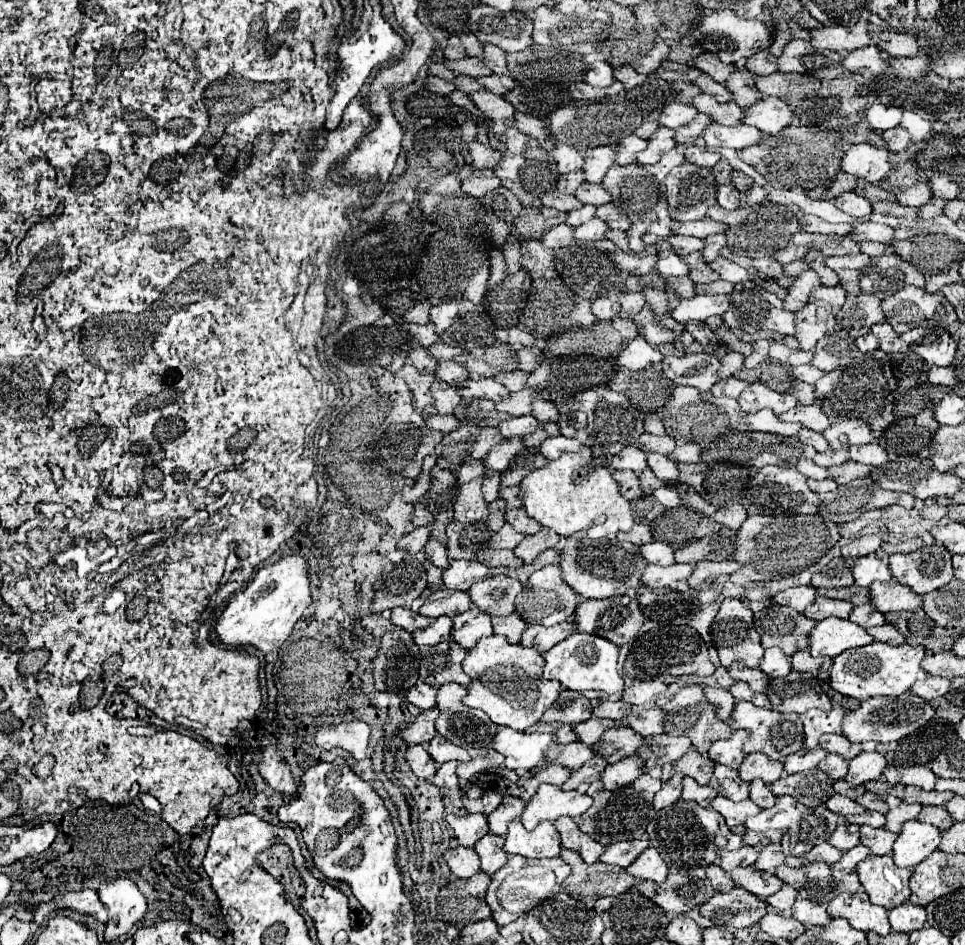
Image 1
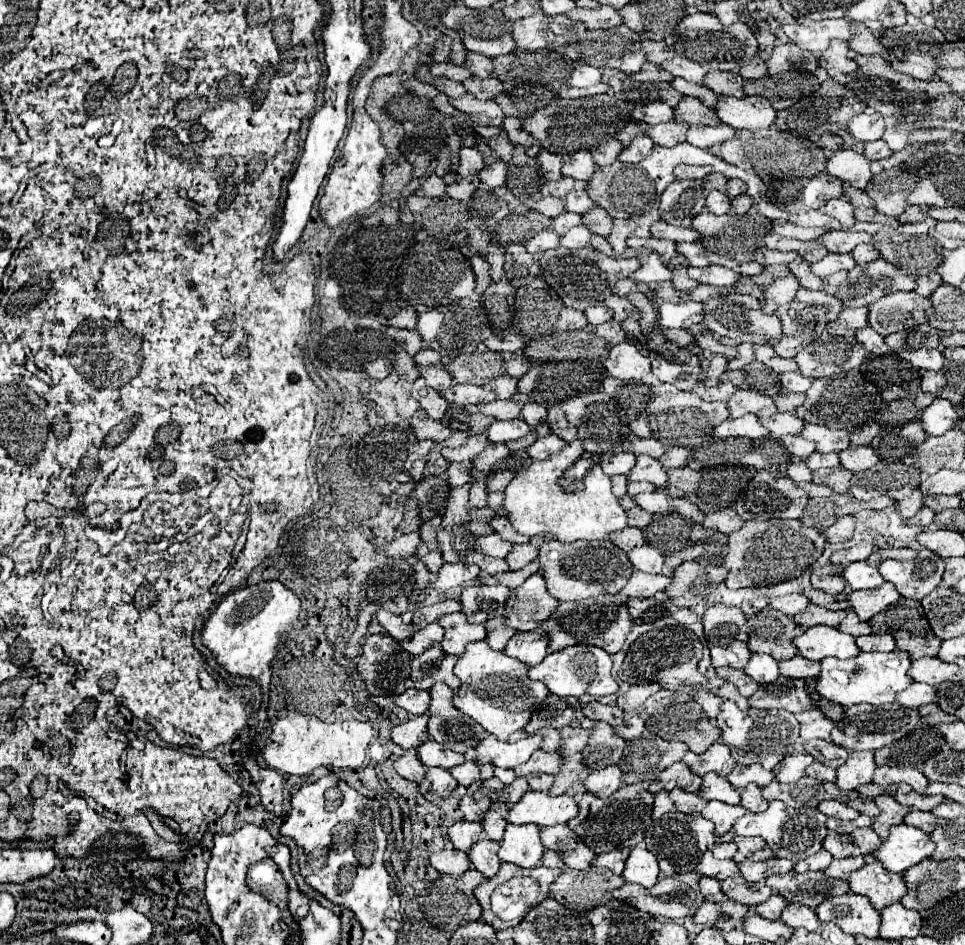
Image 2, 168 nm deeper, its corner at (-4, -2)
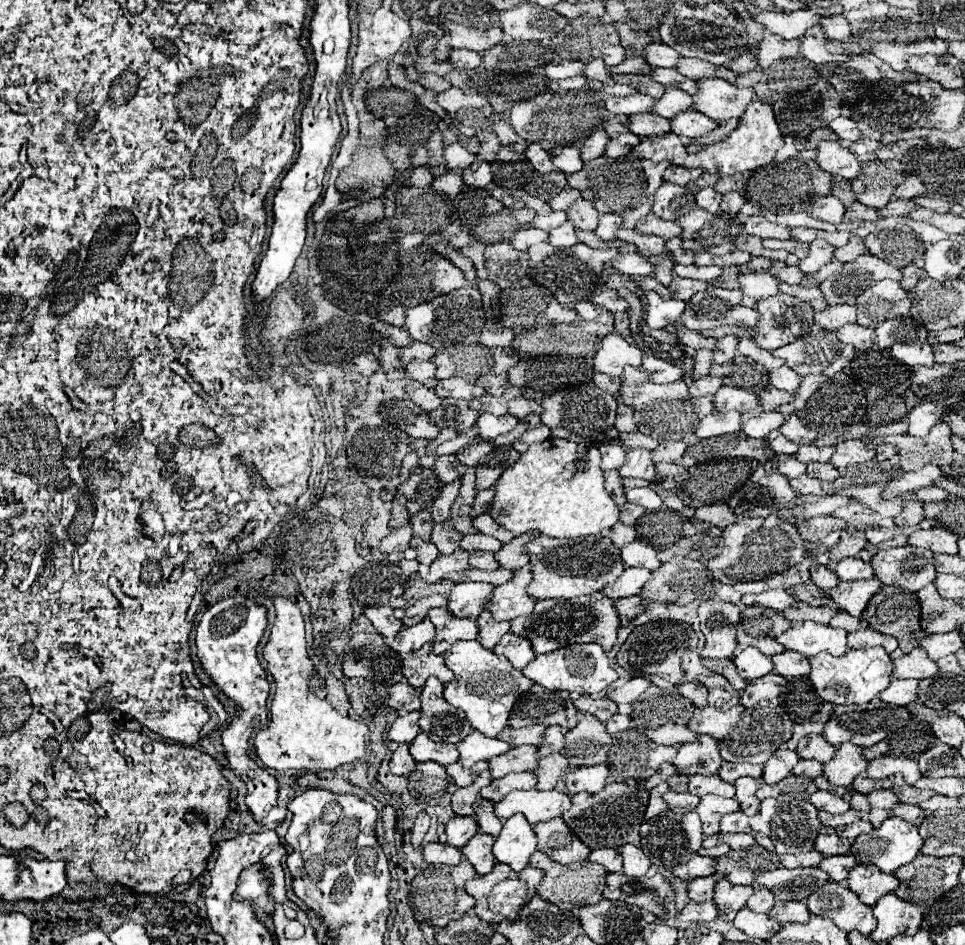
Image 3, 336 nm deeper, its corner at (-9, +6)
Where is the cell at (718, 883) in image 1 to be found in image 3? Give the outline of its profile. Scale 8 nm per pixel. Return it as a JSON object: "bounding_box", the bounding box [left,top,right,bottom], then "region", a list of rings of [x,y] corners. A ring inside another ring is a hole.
{"bounding_box":[689,876,715,902],"region":[[[699,876],[689,882],[689,898],[695,902],[709,902],[715,896],[715,880],[711,876]]]}

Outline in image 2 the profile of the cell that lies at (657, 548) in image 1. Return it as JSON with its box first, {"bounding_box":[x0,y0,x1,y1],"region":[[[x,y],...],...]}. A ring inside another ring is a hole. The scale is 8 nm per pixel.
{"bounding_box":[628,544,664,574],"region":[[[644,544],[640,548],[634,548],[628,552],[628,560],[632,562],[634,570],[660,574],[664,568],[664,556],[650,544]]]}

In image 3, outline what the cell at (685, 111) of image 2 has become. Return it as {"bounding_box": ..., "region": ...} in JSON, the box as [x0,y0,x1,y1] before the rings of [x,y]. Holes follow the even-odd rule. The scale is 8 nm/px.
{"bounding_box":[653,88,693,118],"region":[[[667,88],[667,92],[659,98],[653,112],[663,118],[673,118],[689,108],[693,108],[693,100],[691,100],[689,92],[679,90],[679,88]]]}

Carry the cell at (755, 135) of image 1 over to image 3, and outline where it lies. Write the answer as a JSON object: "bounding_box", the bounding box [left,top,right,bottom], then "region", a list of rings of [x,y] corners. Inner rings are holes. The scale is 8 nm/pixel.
{"bounding_box":[671,110,719,138],"region":[[[695,110],[677,114],[677,118],[671,120],[671,132],[675,132],[677,136],[687,136],[687,138],[699,138],[703,134],[713,132],[715,128],[719,128],[717,120],[705,114],[699,114]]]}

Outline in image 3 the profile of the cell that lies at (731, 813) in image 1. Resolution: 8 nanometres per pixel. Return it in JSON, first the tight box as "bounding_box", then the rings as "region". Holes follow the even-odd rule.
{"bounding_box":[697,796,739,834],"region":[[[703,796],[699,806],[697,806],[697,814],[703,822],[703,832],[709,834],[717,834],[719,832],[719,824],[721,824],[721,816],[729,814],[729,812],[737,812],[739,810],[739,802],[735,798],[721,798],[721,796]]]}

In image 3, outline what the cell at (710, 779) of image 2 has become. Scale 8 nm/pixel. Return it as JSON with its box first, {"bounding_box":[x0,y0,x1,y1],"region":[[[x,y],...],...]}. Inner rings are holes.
{"bounding_box":[687,774,735,798],"region":[[[695,774],[689,778],[689,788],[687,792],[695,794],[695,796],[707,796],[707,794],[717,794],[717,796],[725,796],[725,798],[735,798],[735,786],[721,780],[719,776],[703,776],[703,774]]]}

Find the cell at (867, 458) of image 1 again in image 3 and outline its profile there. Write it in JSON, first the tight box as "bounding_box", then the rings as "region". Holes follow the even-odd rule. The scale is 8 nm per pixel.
{"bounding_box":[831,440,875,468],"region":[[[845,440],[845,442],[839,442],[835,448],[837,450],[831,458],[831,464],[837,468],[855,466],[875,458],[875,448],[869,446],[865,440]]]}

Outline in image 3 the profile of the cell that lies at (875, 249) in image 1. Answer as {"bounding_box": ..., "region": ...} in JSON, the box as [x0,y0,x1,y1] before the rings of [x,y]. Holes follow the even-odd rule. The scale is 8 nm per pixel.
{"bounding_box":[835,236,867,262],"region":[[[851,236],[851,240],[843,248],[835,250],[835,258],[841,260],[841,262],[851,262],[851,260],[855,260],[857,256],[861,256],[865,252],[867,252],[865,240],[861,236]]]}

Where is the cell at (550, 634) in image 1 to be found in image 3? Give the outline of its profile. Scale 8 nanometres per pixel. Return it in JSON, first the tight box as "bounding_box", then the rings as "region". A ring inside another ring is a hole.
{"bounding_box":[493,632,535,670],"region":[[[511,632],[505,634],[493,650],[497,654],[503,654],[505,658],[509,658],[509,662],[519,670],[523,670],[535,658],[535,652],[533,652],[531,644],[523,636],[519,638],[517,634],[511,634]]]}

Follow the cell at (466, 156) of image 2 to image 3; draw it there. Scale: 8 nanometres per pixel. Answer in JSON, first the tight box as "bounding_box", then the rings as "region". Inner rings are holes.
{"bounding_box":[445,144,475,170],"region":[[[449,144],[445,148],[445,160],[447,160],[449,170],[465,170],[465,168],[469,168],[473,164],[475,154],[471,154],[461,144]]]}

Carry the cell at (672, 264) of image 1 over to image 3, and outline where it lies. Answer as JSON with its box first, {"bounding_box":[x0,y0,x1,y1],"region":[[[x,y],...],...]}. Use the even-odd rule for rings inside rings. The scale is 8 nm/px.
{"bounding_box":[613,254,653,276],"region":[[[621,254],[613,260],[613,268],[627,276],[647,276],[653,272],[653,264],[643,254]]]}

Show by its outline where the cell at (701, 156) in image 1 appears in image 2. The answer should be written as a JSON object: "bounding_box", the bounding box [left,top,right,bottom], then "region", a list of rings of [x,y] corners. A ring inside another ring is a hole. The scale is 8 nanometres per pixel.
{"bounding_box":[674,164,712,180],"region":[[[680,164],[674,170],[676,180],[700,180],[710,172],[712,172],[712,166],[686,166],[686,164]]]}

